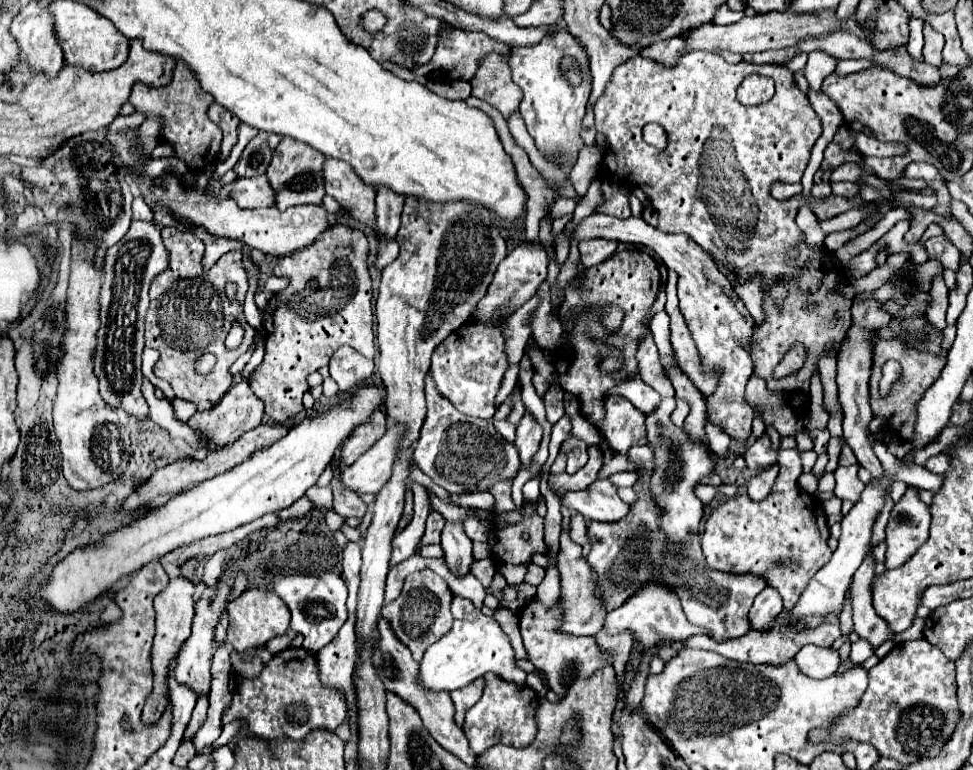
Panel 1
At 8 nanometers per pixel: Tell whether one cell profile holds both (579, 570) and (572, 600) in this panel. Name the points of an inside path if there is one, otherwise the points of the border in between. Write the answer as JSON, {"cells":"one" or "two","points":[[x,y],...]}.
{"cells":"one","points":[[573,574]]}

